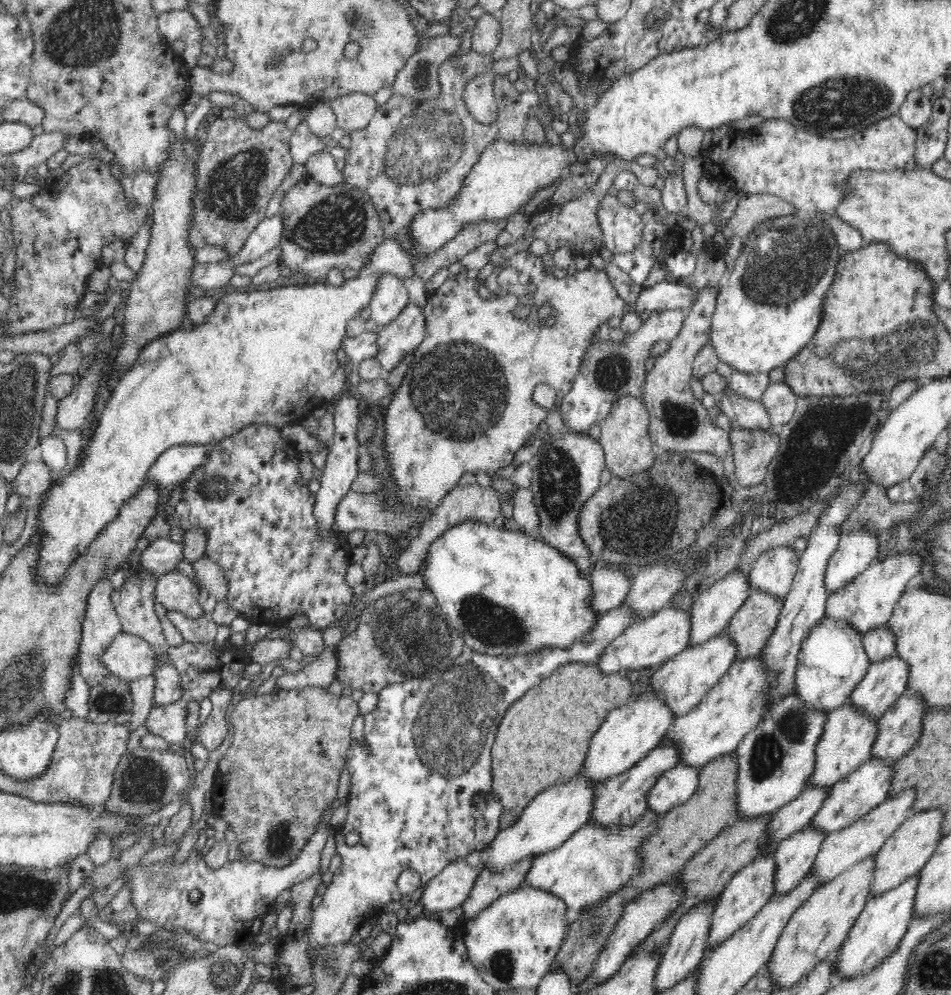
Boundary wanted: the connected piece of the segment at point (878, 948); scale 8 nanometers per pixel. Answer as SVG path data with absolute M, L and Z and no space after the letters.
M918 874L906 878L896 888L880 896L867 900L862 912L855 918L847 937L840 946L840 956L836 960L836 976L838 978L855 978L869 974L877 969L900 948L900 942L909 929L912 918L915 890L917 889Z

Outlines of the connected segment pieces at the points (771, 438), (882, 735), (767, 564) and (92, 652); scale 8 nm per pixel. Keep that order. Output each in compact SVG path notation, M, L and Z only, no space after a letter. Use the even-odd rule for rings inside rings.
M733 424L728 434L736 481L744 487L758 486L778 450L777 430L746 429Z
M907 691L876 719L877 735L869 756L894 763L902 758L921 734L926 710L923 698Z
M782 546L762 554L748 576L750 588L766 592L777 598L785 598L791 589L799 558L792 546Z
M101 578L95 583L94 588L90 591L90 596L87 598L86 614L84 614L82 622L82 636L78 652L78 668L80 669L80 675L84 677L84 681L87 682L90 688L102 684L102 681L110 675L109 670L98 661L98 654L102 654L102 650L110 644L111 640L116 638L119 633L123 632L120 620L114 608L113 600L111 600L111 595L115 590L111 582L112 579L113 578Z

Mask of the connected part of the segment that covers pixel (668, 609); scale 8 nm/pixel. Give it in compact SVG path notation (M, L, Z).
M666 606L658 613L646 617L623 630L605 646L600 654L597 668L602 674L624 673L632 668L644 669L656 664L668 662L675 654L688 648L690 610L685 612L672 606Z

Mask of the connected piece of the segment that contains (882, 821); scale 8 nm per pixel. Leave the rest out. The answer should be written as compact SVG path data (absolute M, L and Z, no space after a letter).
M914 789L904 790L896 798L886 798L880 805L876 805L868 814L862 816L850 826L839 831L834 831L826 835L819 846L818 854L815 856L811 872L817 884L824 885L830 880L834 880L838 875L875 854L882 848L886 839L890 838L895 830L912 813L911 806L915 799Z

